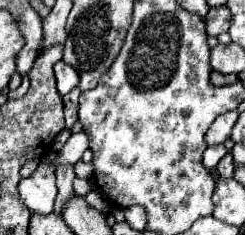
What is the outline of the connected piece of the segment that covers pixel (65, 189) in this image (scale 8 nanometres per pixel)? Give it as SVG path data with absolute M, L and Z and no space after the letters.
M58 164L56 166L56 184L58 184L58 196L56 196L56 208L54 212L60 214L64 202L72 196L72 180L76 178L74 174L74 164Z

